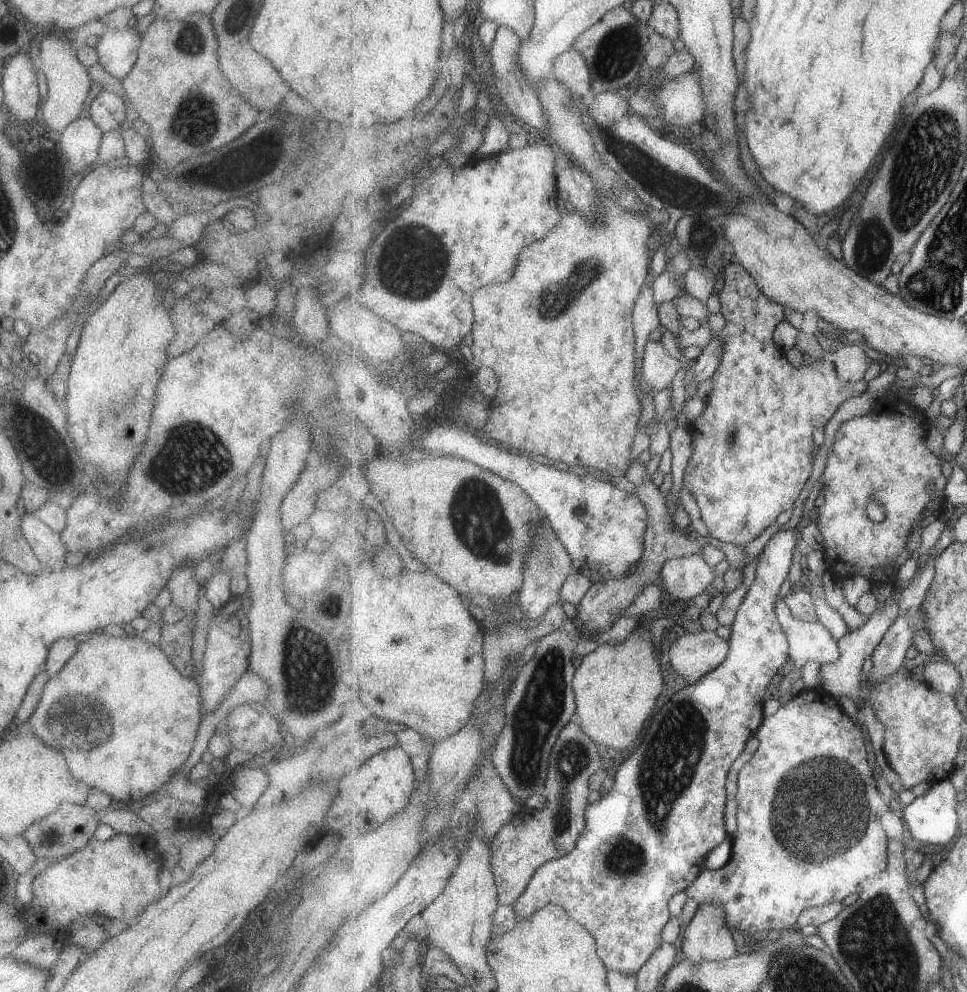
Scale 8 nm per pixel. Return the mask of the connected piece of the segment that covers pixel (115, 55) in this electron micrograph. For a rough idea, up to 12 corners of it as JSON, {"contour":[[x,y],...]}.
{"contour":[[135,27],[106,29],[98,63],[121,81],[135,64]]}

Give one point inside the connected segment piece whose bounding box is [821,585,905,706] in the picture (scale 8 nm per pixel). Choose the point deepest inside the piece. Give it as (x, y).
(842, 678)

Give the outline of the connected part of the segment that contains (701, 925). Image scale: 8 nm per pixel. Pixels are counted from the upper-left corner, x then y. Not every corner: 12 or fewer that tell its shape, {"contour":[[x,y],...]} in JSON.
{"contour":[[721,903],[699,904],[684,930],[695,964],[738,951]]}

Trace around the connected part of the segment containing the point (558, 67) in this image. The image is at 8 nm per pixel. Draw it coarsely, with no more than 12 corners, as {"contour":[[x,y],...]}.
{"contour":[[571,48],[555,58],[553,76],[577,96],[589,97],[592,74]]}

